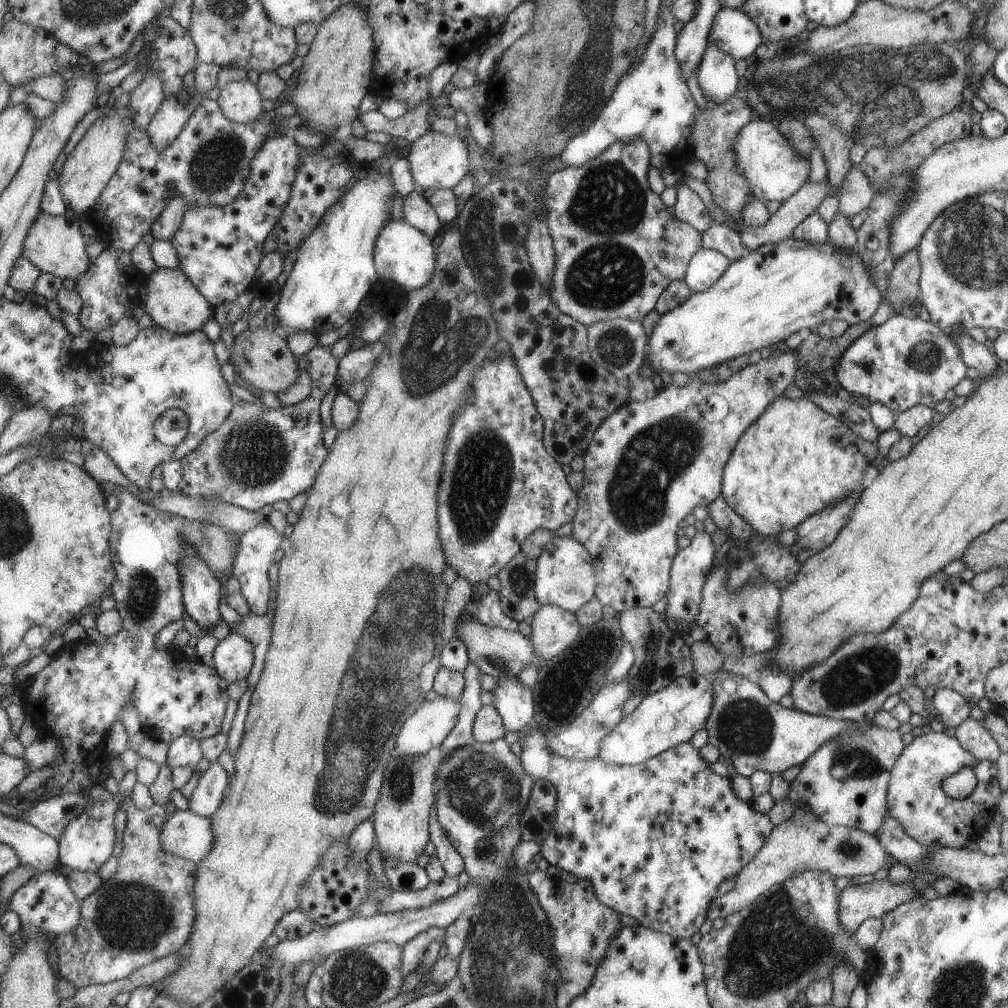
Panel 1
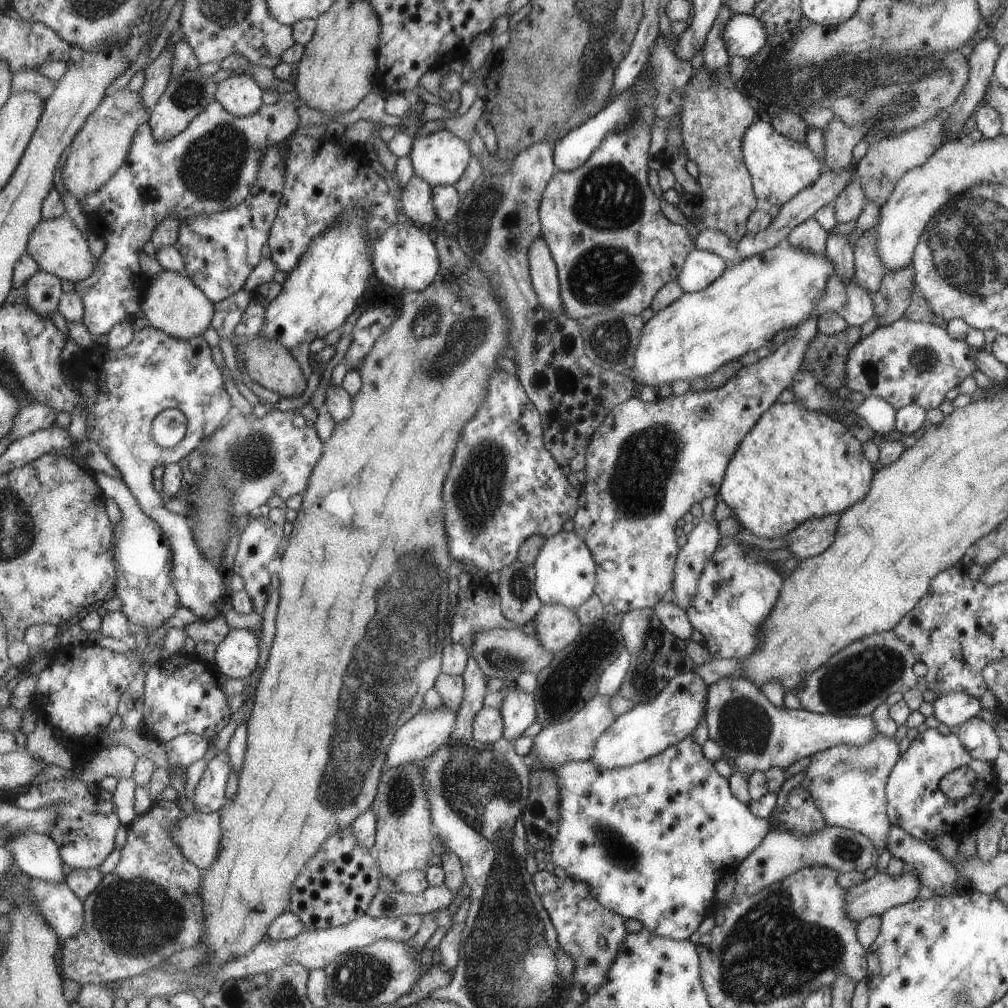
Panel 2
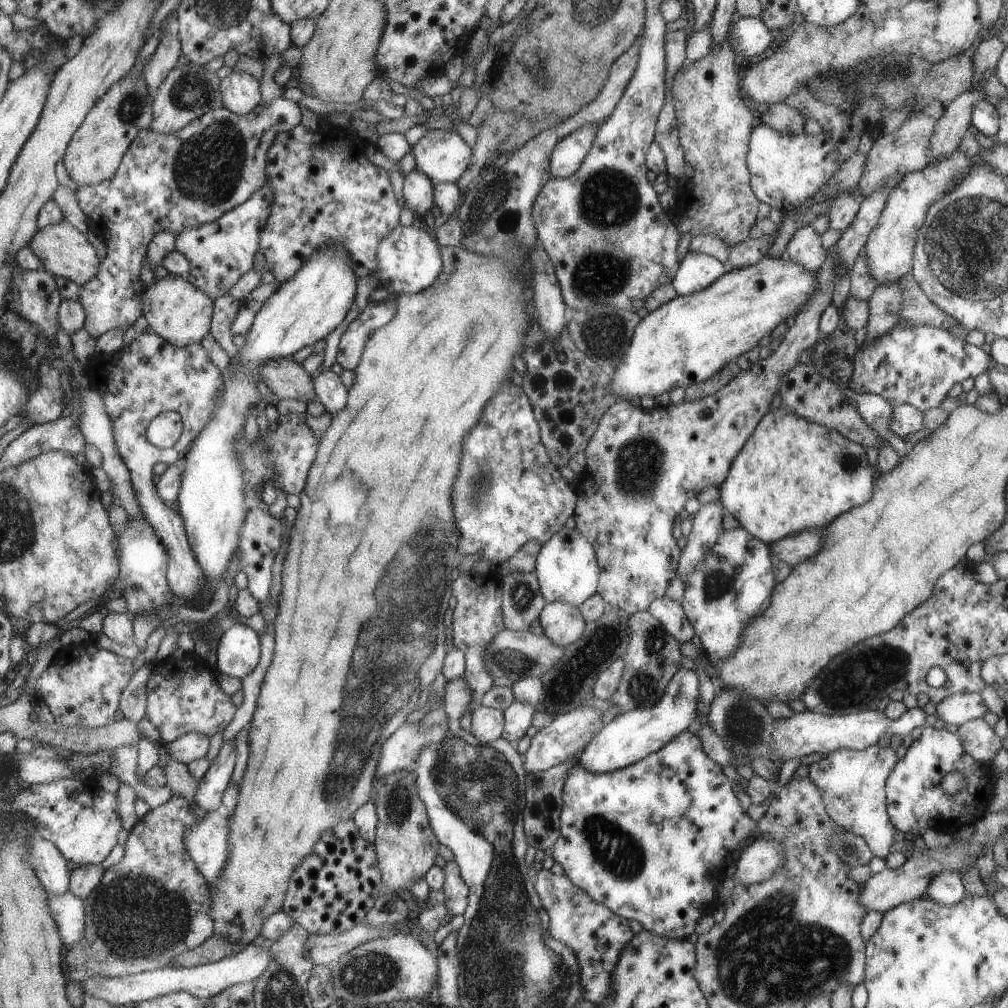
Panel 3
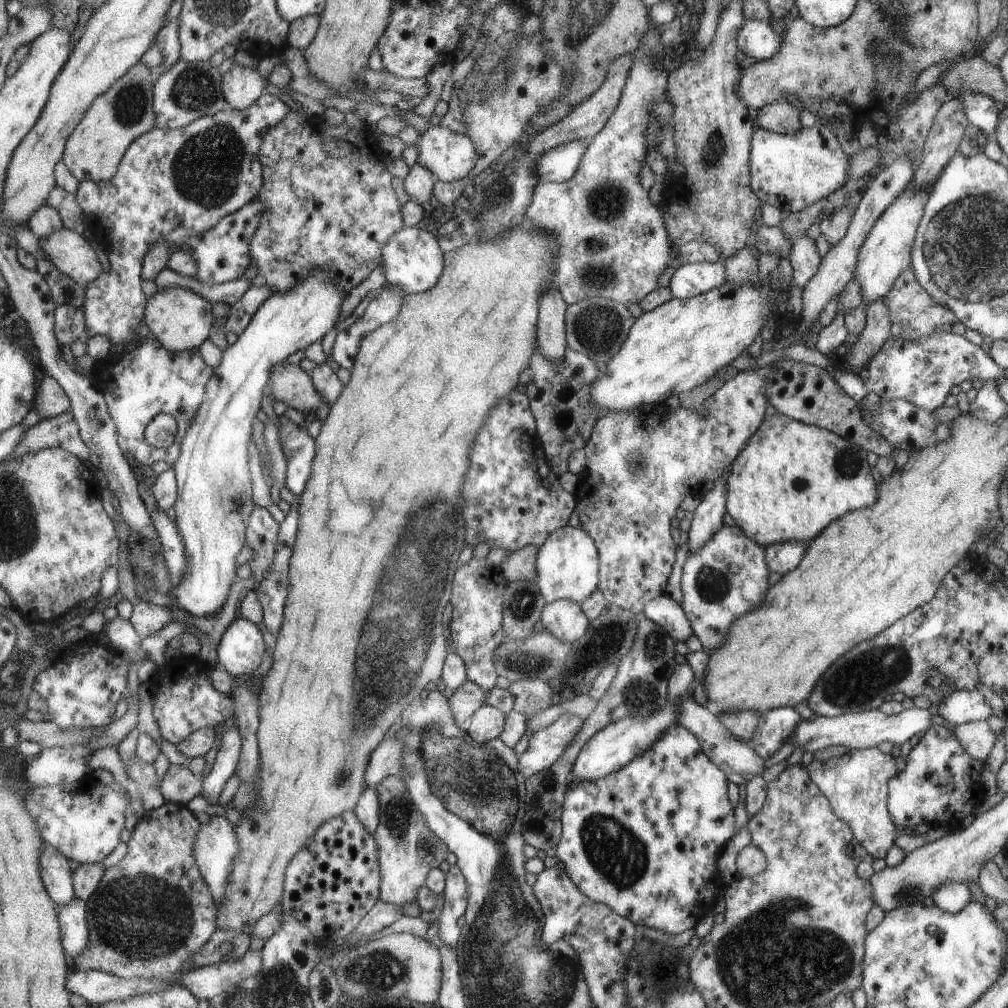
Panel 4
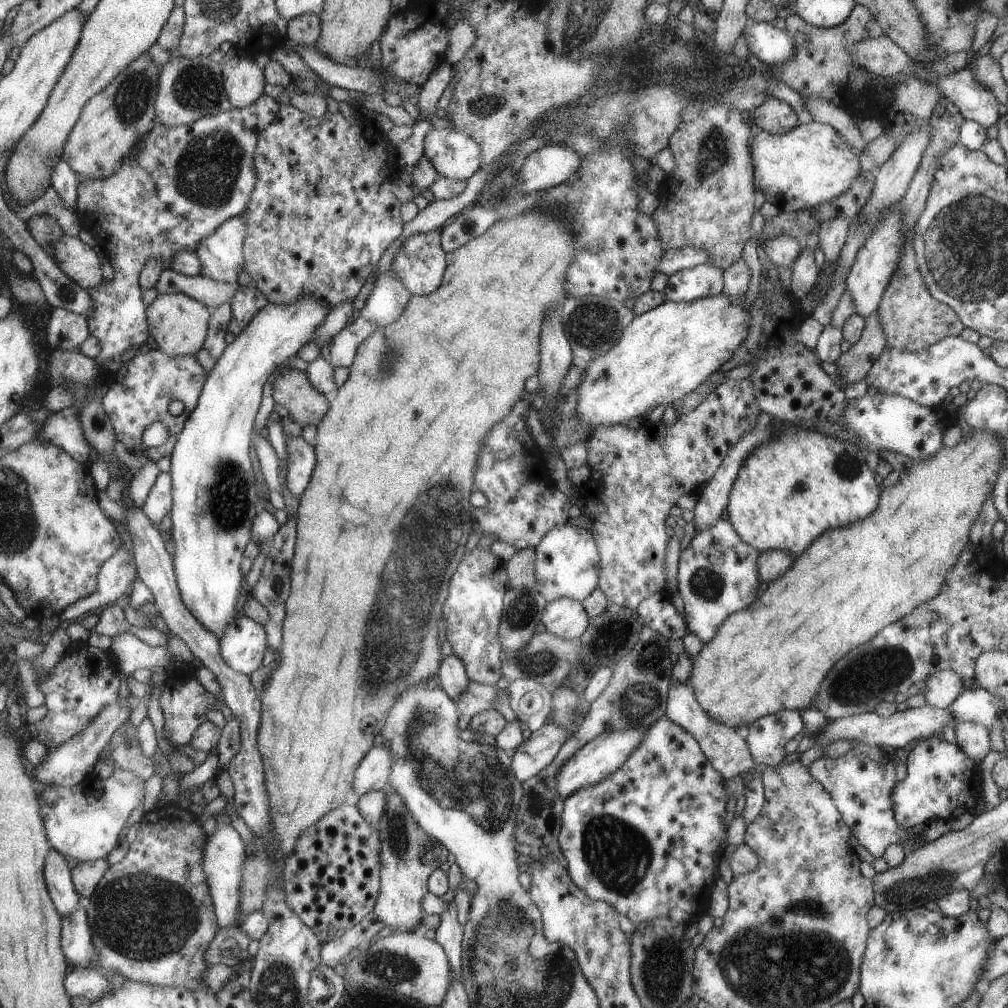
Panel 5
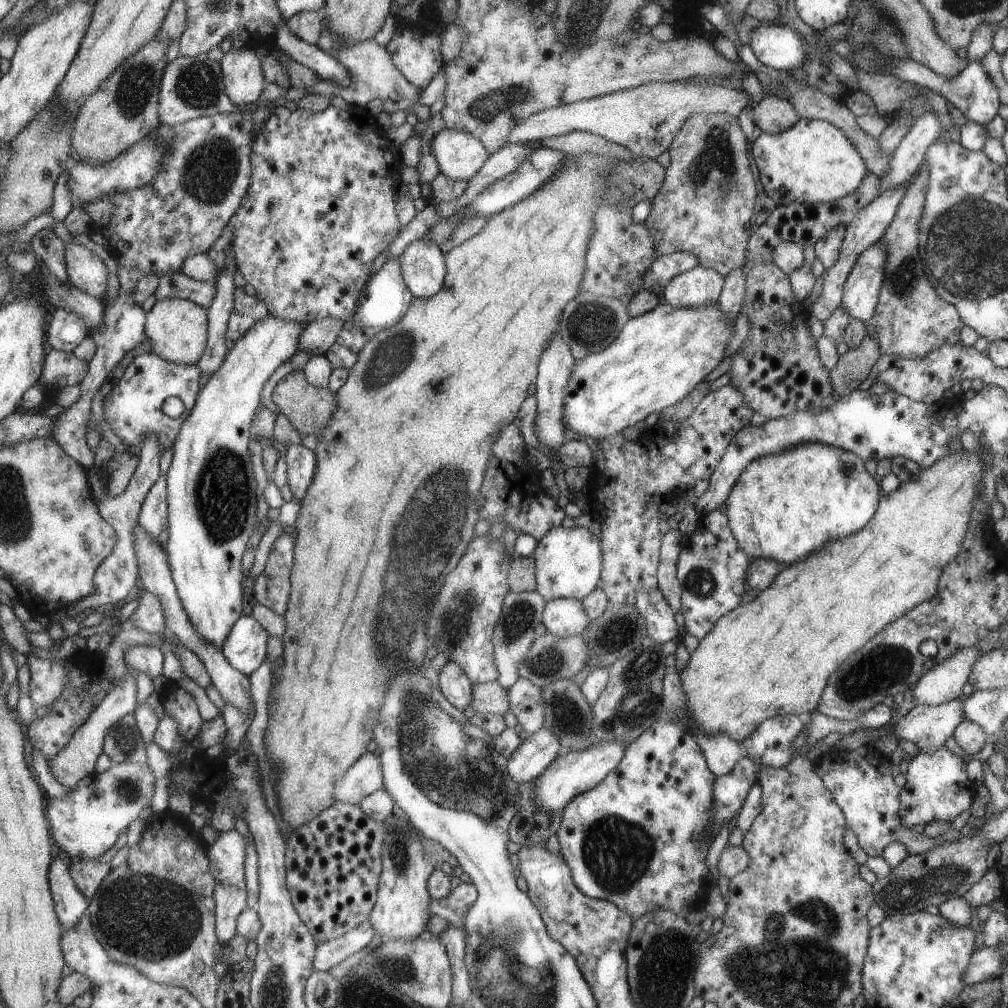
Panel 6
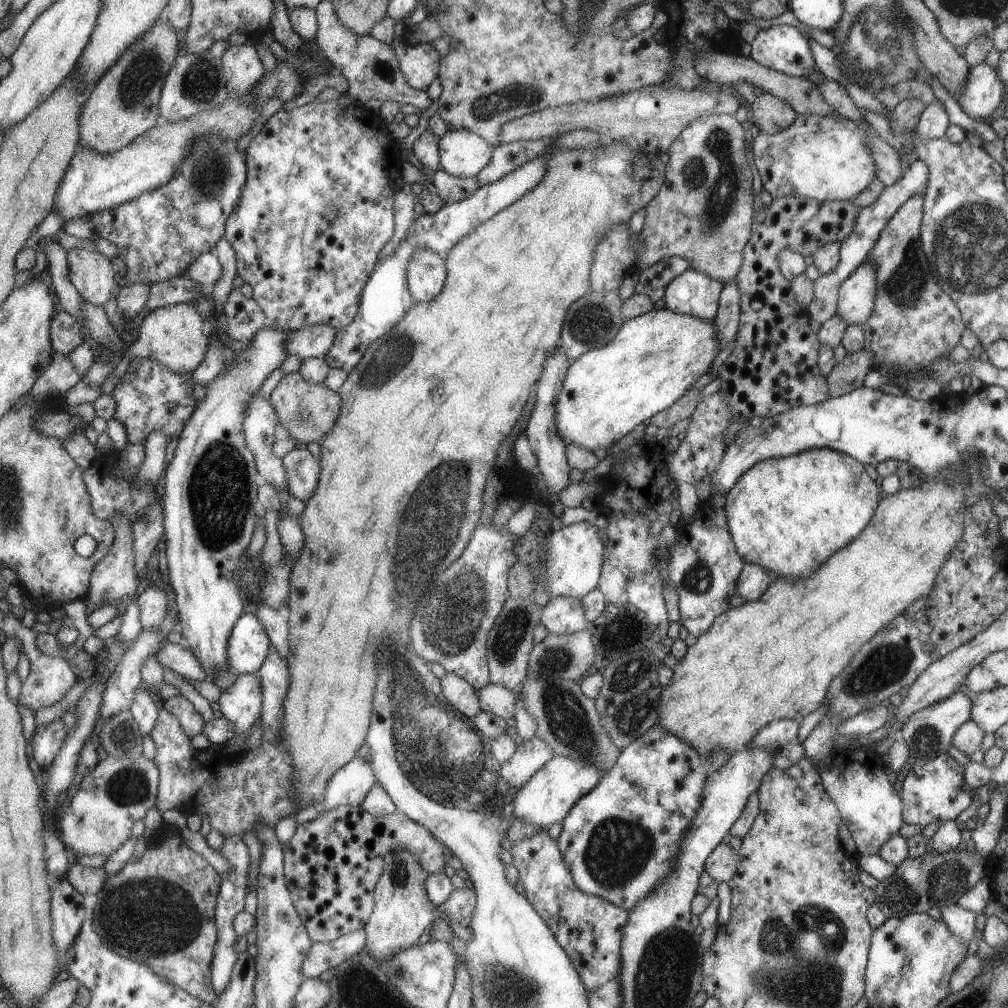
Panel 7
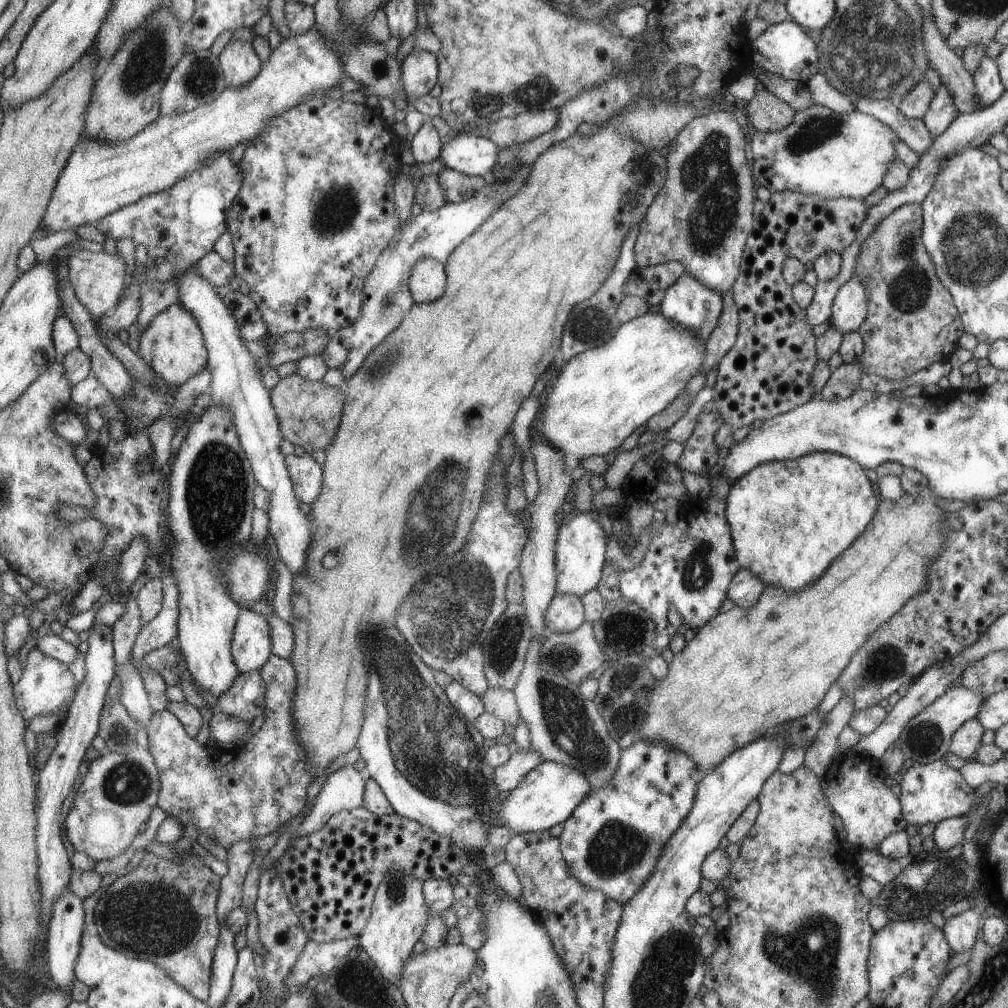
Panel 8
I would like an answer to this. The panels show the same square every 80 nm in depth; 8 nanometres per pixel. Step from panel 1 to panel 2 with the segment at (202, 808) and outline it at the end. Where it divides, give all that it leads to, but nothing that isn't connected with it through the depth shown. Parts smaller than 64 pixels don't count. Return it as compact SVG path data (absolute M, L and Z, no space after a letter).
M225 752L219 753L207 764L191 799L197 812L214 813L227 802L225 790L231 774L231 763L229 754Z

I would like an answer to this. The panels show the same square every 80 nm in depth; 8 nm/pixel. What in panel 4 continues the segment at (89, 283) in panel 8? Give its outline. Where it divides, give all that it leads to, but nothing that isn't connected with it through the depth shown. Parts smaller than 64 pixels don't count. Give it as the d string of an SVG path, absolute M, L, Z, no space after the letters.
M67 227L48 239L40 239L40 247L63 274L76 280L83 288L103 274L93 246L81 234Z

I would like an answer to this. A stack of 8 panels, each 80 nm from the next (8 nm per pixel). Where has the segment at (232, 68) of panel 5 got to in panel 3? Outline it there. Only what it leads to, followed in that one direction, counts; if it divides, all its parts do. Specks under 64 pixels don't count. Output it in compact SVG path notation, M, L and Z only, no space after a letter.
M235 69L221 83L224 106L230 111L246 115L260 104L261 82L250 72Z

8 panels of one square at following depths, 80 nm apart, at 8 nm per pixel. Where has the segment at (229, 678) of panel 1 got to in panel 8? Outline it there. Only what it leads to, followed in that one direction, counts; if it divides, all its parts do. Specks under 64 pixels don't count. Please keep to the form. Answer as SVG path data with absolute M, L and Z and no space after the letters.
M243 610L234 632L233 656L241 673L260 671L274 655L272 626L265 615Z

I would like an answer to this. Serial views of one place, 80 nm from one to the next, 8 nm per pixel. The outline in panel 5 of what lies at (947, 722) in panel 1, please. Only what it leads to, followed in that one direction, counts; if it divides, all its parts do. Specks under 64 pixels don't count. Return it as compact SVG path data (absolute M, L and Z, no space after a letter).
M977 687L975 690L963 689L949 704L949 710L952 713L954 722L973 721L990 728L994 721L999 718L1001 712L1007 711L1007 701L997 697L990 691Z

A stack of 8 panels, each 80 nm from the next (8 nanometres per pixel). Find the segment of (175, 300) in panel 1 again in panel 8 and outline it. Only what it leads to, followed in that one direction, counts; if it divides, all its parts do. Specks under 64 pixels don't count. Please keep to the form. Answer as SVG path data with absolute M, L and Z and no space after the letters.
M181 302L161 311L141 334L137 351L170 385L181 386L208 366L208 348L197 317Z

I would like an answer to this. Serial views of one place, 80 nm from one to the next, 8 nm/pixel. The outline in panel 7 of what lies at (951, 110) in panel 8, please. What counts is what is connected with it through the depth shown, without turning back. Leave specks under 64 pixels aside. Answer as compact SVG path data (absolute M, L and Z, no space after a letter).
M935 100L921 111L912 136L919 141L944 137L949 119L943 105Z

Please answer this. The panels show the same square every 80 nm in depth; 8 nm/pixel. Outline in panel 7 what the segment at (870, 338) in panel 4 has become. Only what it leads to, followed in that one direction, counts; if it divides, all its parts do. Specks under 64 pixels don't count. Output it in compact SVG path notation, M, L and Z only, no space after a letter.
M867 349L847 353L835 363L827 376L829 398L840 397L862 386L865 374L871 369L872 354Z

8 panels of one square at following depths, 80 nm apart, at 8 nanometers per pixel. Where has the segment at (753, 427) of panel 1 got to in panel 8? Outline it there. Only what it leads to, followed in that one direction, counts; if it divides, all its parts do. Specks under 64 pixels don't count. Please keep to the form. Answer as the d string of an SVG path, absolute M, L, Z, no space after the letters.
M811 451L794 459L759 463L729 485L724 501L734 557L741 569L754 572L764 586L781 586L787 592L817 580L827 564L864 531L877 507L863 467L845 455L829 451Z

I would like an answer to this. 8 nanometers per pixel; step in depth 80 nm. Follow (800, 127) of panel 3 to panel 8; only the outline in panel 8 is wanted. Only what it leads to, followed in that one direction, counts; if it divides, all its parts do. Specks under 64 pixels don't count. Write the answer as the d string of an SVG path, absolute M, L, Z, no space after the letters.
M767 89L755 92L753 97L742 104L747 120L756 131L769 132L785 128L796 113L786 102L771 94Z

